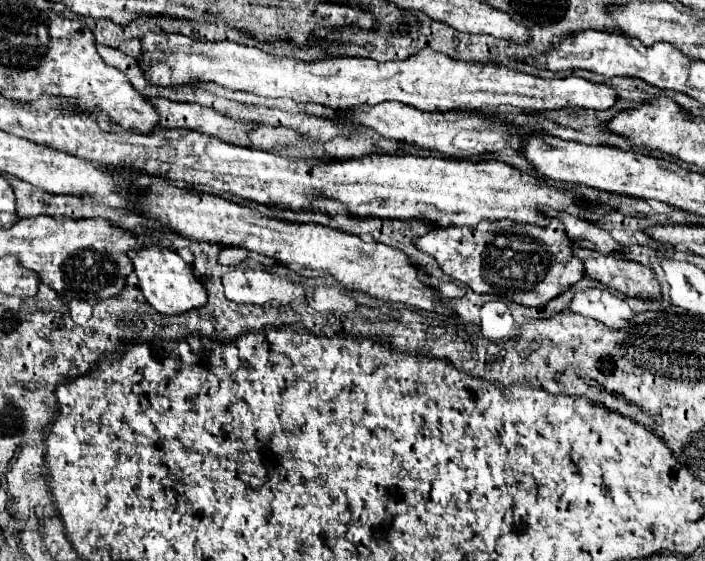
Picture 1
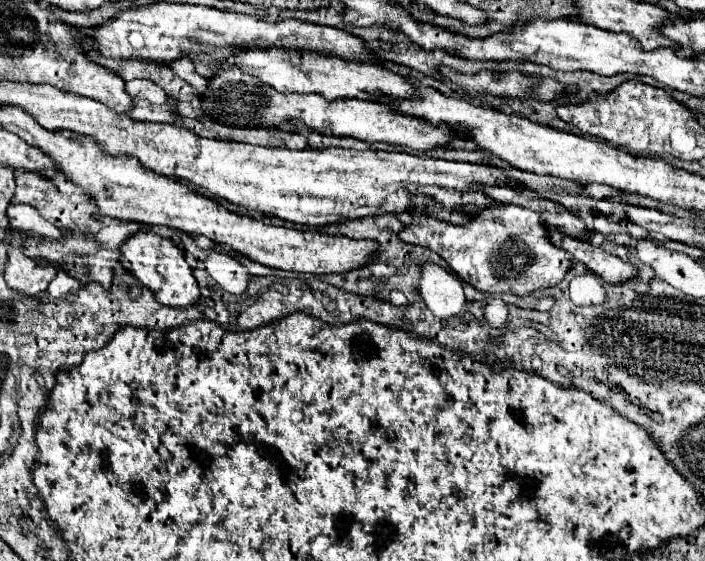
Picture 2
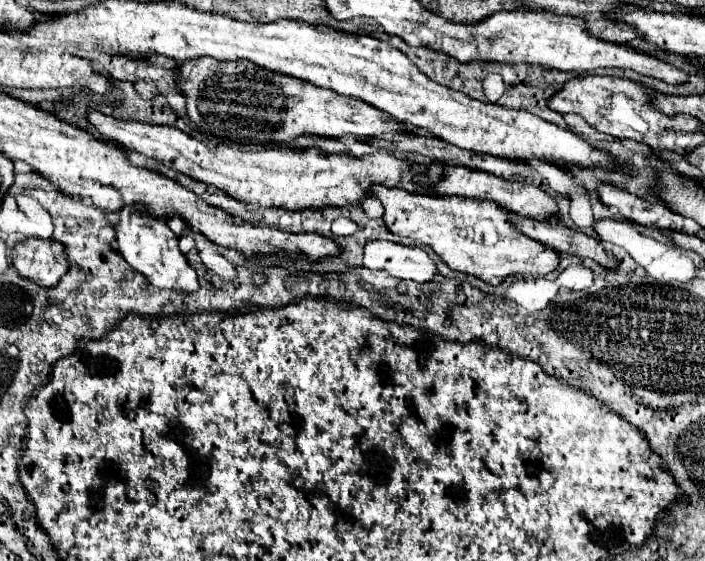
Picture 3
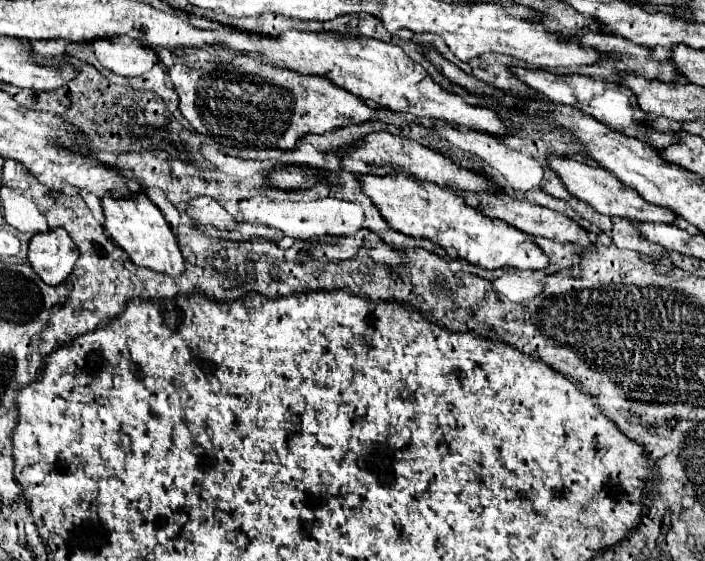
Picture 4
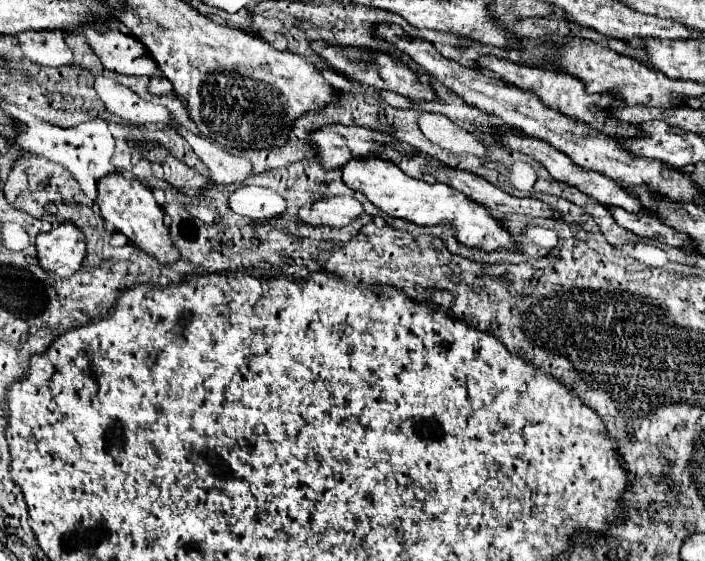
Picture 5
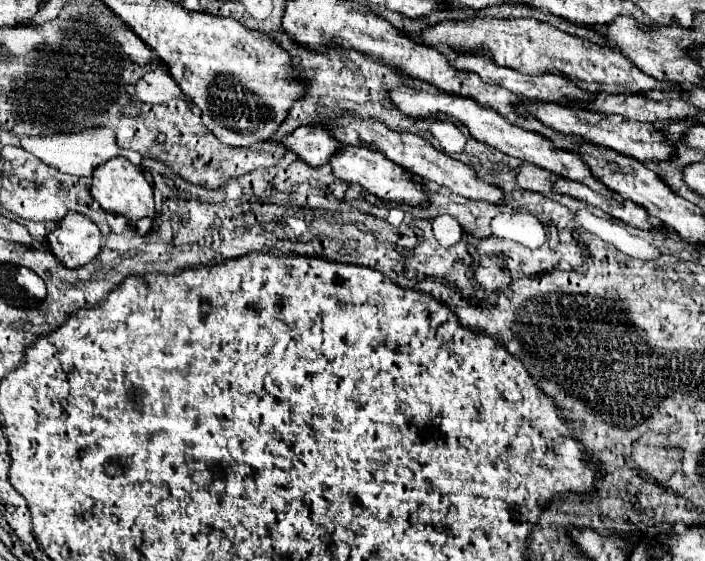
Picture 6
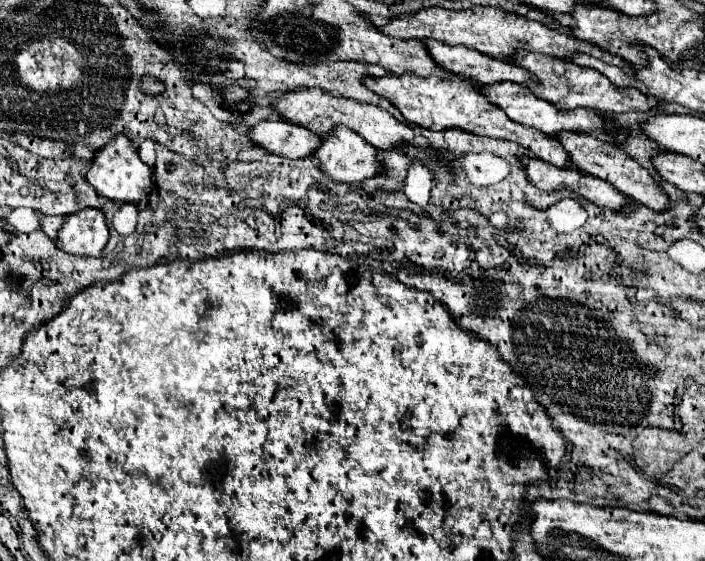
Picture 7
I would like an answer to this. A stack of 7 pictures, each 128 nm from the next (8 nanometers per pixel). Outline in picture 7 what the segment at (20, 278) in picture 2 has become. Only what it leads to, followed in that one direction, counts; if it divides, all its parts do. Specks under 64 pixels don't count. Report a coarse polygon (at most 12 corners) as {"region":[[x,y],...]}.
{"region":[[84,208],[66,218],[56,246],[100,256],[108,242],[106,216]]}

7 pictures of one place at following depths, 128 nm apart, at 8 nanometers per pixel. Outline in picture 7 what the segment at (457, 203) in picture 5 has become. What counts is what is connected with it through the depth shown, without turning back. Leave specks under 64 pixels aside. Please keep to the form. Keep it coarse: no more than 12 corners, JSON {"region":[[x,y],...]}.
{"region":[[346,126],[322,136],[314,156],[334,182],[380,170],[376,148]]}

